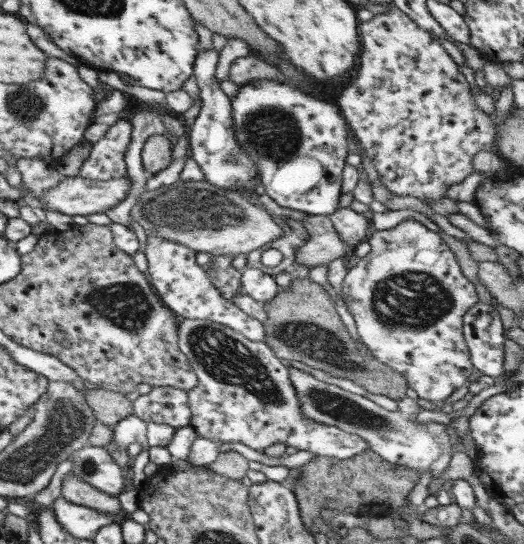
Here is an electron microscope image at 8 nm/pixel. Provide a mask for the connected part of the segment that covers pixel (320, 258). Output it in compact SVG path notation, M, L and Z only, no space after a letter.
M313 215L303 220L303 226L309 233L309 240L298 250L297 263L314 268L319 264L328 264L331 260L340 259L349 251L349 245L339 235L330 215Z

